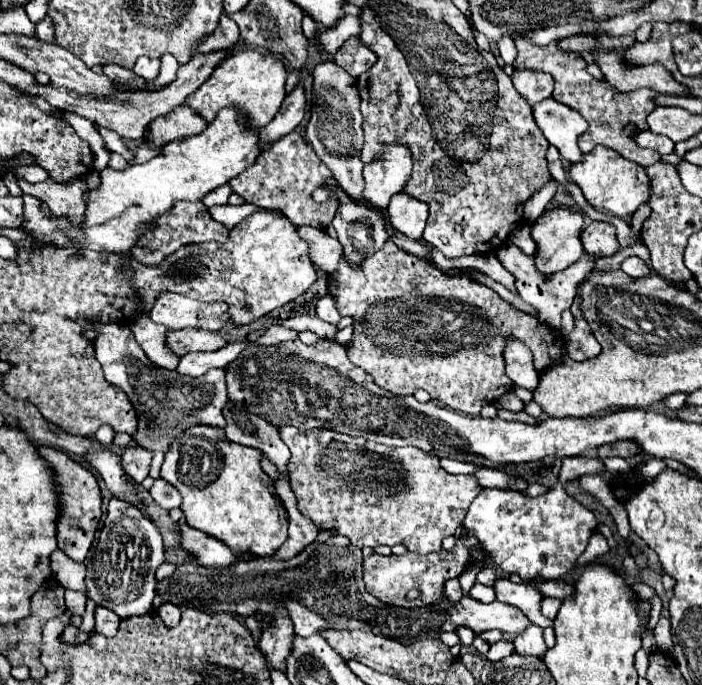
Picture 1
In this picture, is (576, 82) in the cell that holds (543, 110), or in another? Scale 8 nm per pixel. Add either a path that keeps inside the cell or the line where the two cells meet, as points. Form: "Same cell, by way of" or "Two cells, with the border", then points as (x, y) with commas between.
Two cells, with the border (552, 97), (558, 103), (563, 103), (580, 112), (580, 115), (588, 122), (588, 130), (579, 138), (579, 153)

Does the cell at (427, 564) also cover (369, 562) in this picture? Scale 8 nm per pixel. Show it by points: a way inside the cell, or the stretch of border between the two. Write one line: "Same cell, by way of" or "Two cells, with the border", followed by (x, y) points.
Same cell, by way of (420, 567)

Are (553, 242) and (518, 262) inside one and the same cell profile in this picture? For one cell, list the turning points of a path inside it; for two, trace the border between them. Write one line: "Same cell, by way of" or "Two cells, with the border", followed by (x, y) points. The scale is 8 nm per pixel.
Two cells, with the border (534, 258), (535, 268), (542, 275), (552, 276), (558, 271), (563, 271), (572, 266), (572, 263), (578, 261), (585, 252)

